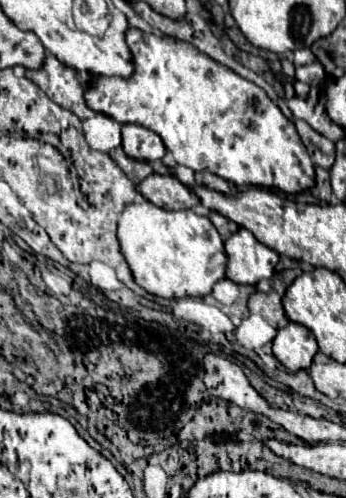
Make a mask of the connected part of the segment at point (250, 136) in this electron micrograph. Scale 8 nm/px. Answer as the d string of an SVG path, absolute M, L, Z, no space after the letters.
M135 27L127 29L125 39L135 67L131 77L93 77L85 89L85 103L89 103L89 109L101 111L121 125L135 123L155 131L179 165L193 171L215 173L237 187L275 187L283 193L301 193L315 185L315 165L309 151L305 151L293 121L281 113L261 87L213 61L187 41L167 35L157 37Z

